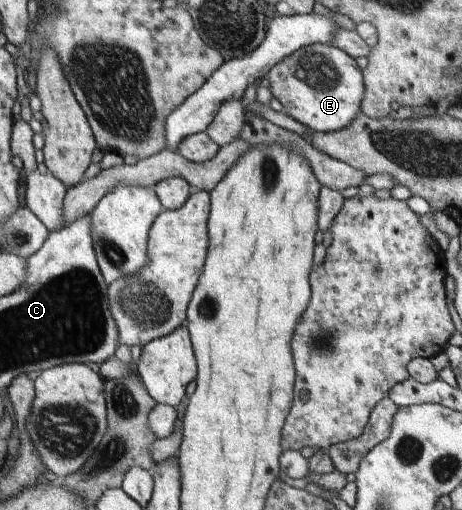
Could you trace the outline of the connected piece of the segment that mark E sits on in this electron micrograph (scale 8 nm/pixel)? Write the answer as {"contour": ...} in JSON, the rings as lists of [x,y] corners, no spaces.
{"contour":[[[311,44],[299,48],[276,63],[266,78],[273,97],[282,103],[285,113],[305,127],[318,132],[346,128],[359,116],[364,99],[363,70],[356,58],[331,44]]]}

